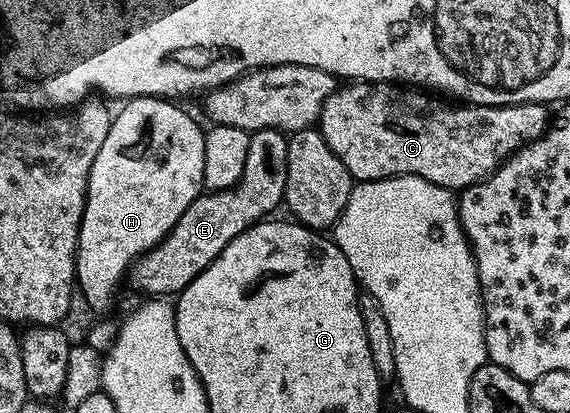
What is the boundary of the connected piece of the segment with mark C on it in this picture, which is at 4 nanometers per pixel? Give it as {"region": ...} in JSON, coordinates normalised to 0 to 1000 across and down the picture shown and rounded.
{"region":[[[612,199],[593,211],[591,220],[581,228],[581,237],[574,237],[574,247],[567,247],[560,315],[567,324],[574,354],[581,354],[581,363],[588,363],[588,383],[595,383],[595,392],[602,392],[602,402],[609,402],[609,412],[619,424],[621,438],[677,436],[688,426],[733,426],[749,441],[763,441],[763,450],[807,460],[825,455],[826,448],[837,446],[842,436],[860,426],[909,358],[916,358],[918,351],[930,349],[932,341],[944,339],[947,329],[953,329],[956,312],[967,298],[967,271],[961,271],[965,264],[953,252],[821,252],[816,247],[789,247],[781,237],[767,245],[765,237],[768,240],[765,230],[754,228],[751,220],[726,218],[718,208],[702,213],[682,199]]]}

